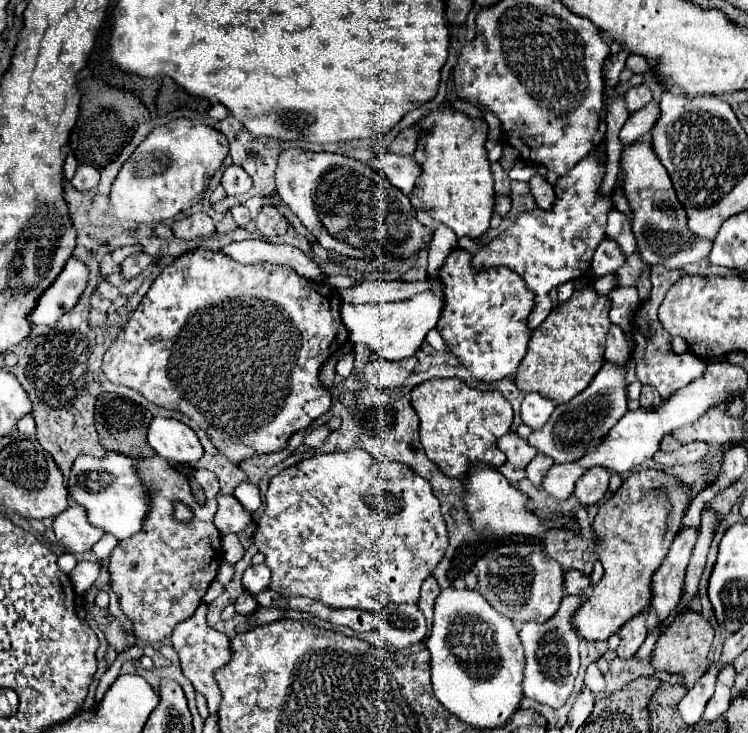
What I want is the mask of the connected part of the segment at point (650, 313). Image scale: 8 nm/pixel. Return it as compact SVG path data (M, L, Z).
M652 266L652 274L650 274L650 280L652 280L652 292L650 292L650 298L638 308L636 312L636 318L634 318L634 340L636 340L636 350L634 350L634 358L636 358L636 374L638 374L638 380L642 384L650 384L654 386L662 398L668 398L670 394L674 394L678 388L690 384L694 378L702 376L702 370L706 368L706 364L700 360L700 358L694 358L694 354L690 352L684 352L680 356L676 356L672 350L670 350L670 336L666 336L666 332L658 326L658 318L656 318L656 312L658 312L658 306L660 302L664 300L668 288L682 276L680 270L668 270L668 268L662 268L662 266Z

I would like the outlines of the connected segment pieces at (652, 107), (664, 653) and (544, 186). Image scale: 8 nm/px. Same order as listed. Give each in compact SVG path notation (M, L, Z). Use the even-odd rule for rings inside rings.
M650 102L648 106L644 106L640 112L634 112L626 124L620 130L620 140L622 144L630 144L632 140L644 138L650 134L650 128L654 126L654 122L658 120L658 104Z
M686 608L678 612L670 624L660 622L658 628L662 630L662 634L658 636L656 648L652 652L652 665L658 670L668 671L682 677L684 686L690 690L694 682L710 667L707 656L712 646L712 638L714 638L712 626L698 612L694 612L692 608Z
M536 174L536 176L532 176L532 180L530 180L530 190L532 190L532 194L534 194L538 206L540 206L542 210L550 212L552 206L554 206L554 200L556 200L552 186L550 186L540 174Z

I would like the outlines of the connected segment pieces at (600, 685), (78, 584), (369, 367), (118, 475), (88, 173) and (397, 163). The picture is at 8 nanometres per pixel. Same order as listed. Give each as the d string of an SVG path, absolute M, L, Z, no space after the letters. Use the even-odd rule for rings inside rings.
M592 662L592 664L586 668L584 684L586 684L594 694L600 694L600 692L604 690L604 676L602 676L600 670L596 668L596 662Z
M78 562L78 566L72 570L72 576L70 576L74 582L76 594L86 592L94 584L94 580L100 574L100 568L102 568L100 562Z
M416 356L400 362L388 362L382 358L366 364L364 376L376 388L396 388L396 386L402 386L402 382L412 374L414 366L416 366Z
M108 452L104 458L78 456L72 464L70 476L66 480L66 488L70 500L86 508L88 522L96 528L102 528L106 534L124 540L140 530L148 510L148 498L146 498L146 490L142 488L136 476L132 458L116 452Z
M80 164L78 170L76 170L76 174L74 174L74 178L70 182L72 182L72 186L76 190L90 190L90 188L96 188L98 180L100 180L98 170L94 170L88 164Z
M382 154L370 160L370 166L374 170L380 170L386 178L390 178L390 182L404 194L412 192L414 182L420 174L420 166L410 156L398 156L398 154Z

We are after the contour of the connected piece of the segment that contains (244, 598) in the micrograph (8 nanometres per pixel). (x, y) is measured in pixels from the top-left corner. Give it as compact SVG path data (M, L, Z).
M242 592L234 606L236 606L236 612L238 612L238 614L252 614L252 612L258 608L258 600L256 600L256 596L250 594L250 592Z

